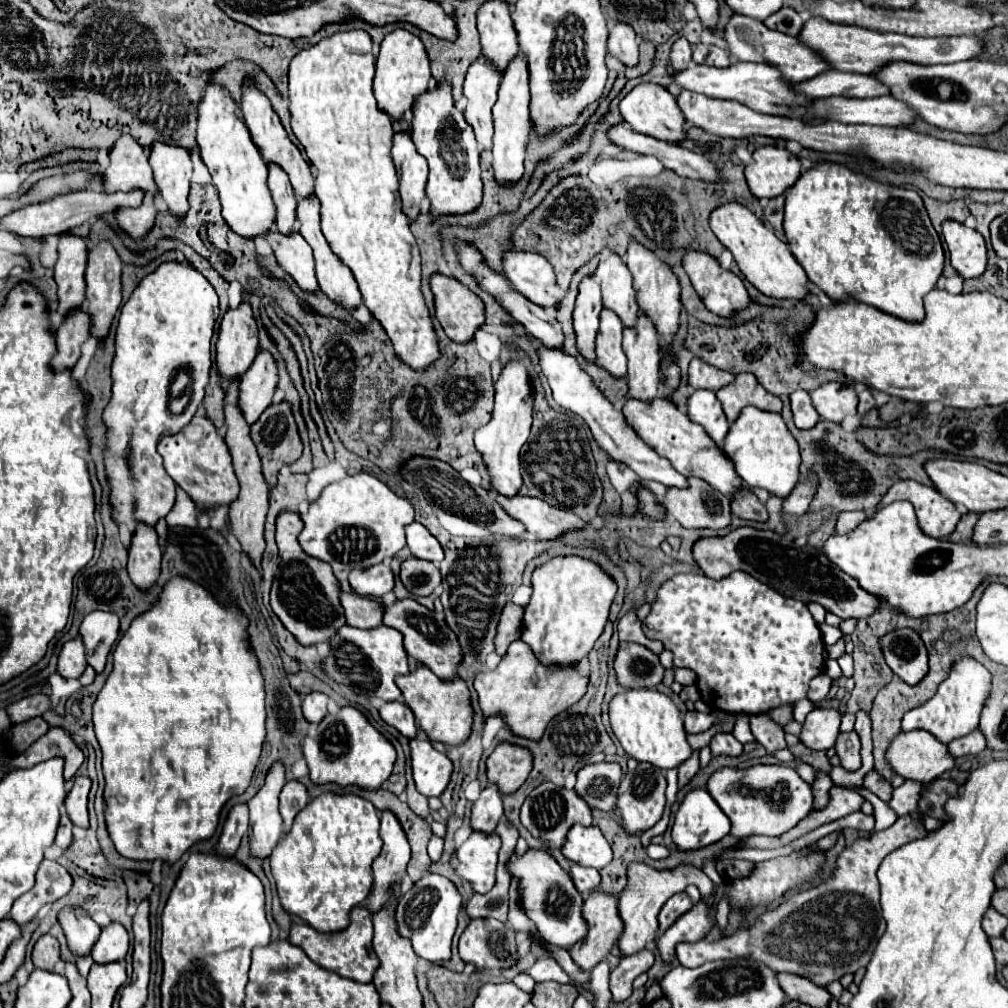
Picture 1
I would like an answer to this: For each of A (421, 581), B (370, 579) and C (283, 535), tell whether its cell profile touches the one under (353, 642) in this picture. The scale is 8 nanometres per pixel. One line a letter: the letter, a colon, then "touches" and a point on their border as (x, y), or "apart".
A: apart
B: apart
C: touches (335, 631)

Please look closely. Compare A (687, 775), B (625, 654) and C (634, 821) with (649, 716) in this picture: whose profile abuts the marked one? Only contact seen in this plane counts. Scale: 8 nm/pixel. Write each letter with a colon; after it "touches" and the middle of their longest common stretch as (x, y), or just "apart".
A: touches (686, 760)
B: touches (639, 689)
C: touches (652, 765)

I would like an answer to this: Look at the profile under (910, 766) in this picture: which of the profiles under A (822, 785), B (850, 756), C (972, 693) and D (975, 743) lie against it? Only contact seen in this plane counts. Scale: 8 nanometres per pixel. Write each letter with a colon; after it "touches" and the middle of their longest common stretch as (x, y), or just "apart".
A: apart
B: apart
C: touches (927, 733)
D: touches (949, 753)

